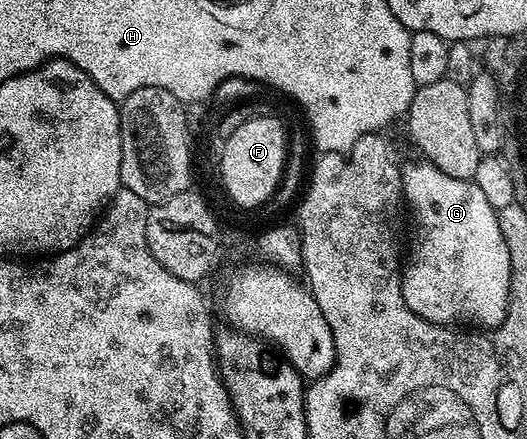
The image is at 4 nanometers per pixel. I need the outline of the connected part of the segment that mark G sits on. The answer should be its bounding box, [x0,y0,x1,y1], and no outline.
[401,161,511,329]

